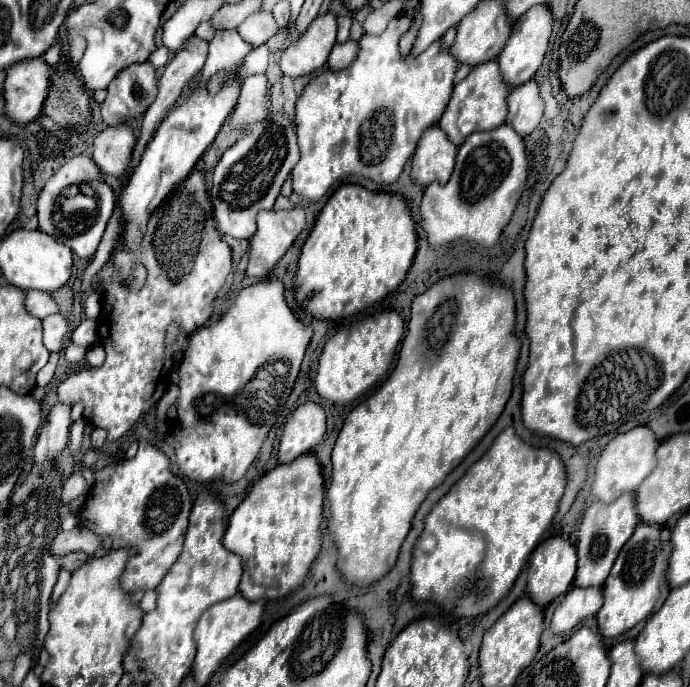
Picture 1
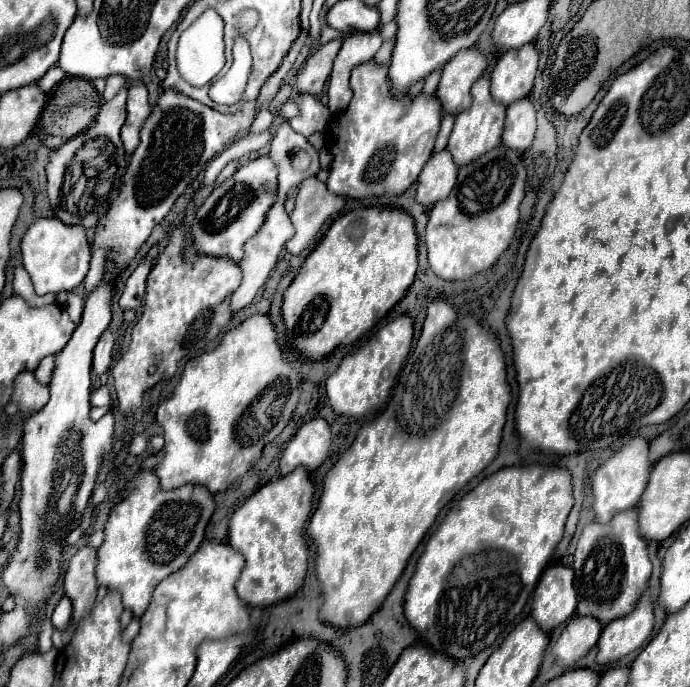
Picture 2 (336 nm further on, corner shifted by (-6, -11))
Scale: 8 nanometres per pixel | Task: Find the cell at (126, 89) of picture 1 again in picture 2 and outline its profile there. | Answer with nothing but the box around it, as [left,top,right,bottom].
[103,76,129,102]

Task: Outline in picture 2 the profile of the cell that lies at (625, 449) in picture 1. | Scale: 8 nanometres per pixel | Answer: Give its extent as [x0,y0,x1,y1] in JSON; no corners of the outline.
[593,436,651,524]

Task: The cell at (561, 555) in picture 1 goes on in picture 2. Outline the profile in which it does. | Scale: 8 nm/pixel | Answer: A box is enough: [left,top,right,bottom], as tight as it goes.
[531,564,577,632]

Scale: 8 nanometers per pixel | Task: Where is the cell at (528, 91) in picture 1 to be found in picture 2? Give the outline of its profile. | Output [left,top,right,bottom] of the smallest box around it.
[503,98,537,152]

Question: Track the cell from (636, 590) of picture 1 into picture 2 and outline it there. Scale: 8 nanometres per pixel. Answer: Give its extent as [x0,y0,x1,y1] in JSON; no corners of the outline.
[597,592,653,664]

